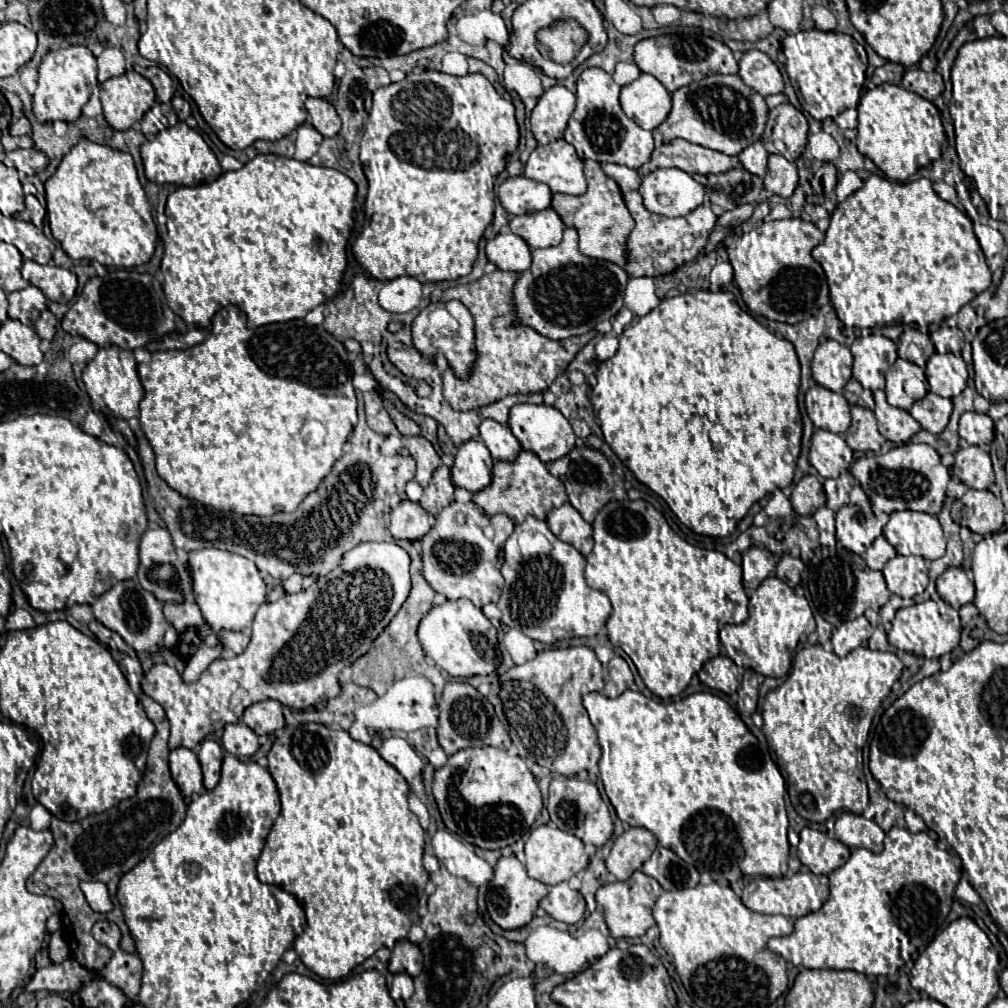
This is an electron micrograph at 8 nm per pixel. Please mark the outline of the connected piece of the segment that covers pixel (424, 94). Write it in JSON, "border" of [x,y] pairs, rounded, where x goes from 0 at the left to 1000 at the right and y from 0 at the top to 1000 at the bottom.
{"border":[[[419,70],[419,72],[405,72],[401,80],[397,82],[387,82],[383,86],[377,86],[371,90],[371,104],[365,114],[363,130],[357,140],[357,160],[361,174],[365,178],[365,193],[363,193],[363,211],[367,213],[365,225],[357,231],[353,237],[349,249],[355,261],[375,279],[381,277],[393,277],[397,273],[407,273],[413,275],[417,281],[435,281],[442,277],[452,277],[458,273],[464,273],[468,269],[468,263],[472,259],[474,251],[474,241],[482,229],[482,225],[488,221],[490,215],[490,178],[500,170],[502,166],[502,156],[504,152],[510,152],[514,146],[514,122],[510,116],[510,104],[496,96],[488,82],[478,74],[460,74],[460,76],[448,76],[437,70]]]}

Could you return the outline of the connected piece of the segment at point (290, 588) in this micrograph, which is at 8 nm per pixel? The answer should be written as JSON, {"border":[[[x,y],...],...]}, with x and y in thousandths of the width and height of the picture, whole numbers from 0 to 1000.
{"border":[[[292,568],[282,578],[280,578],[284,588],[295,588],[300,585],[301,571],[297,568]]]}

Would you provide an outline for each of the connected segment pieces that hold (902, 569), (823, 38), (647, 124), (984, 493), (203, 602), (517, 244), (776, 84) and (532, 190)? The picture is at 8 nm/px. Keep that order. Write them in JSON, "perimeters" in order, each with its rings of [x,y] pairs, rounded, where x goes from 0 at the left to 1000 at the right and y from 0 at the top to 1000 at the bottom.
{"perimeters":[[[[889,551],[877,561],[875,568],[881,584],[896,593],[906,593],[909,588],[915,588],[922,577],[918,556],[907,551]]],[[[794,31],[792,35],[780,35],[776,41],[780,55],[780,70],[796,92],[796,106],[810,118],[817,120],[829,116],[837,108],[847,108],[853,98],[859,72],[859,51],[847,37],[829,31]]],[[[637,72],[631,80],[617,86],[615,104],[637,128],[647,130],[663,116],[667,96],[649,74]]],[[[960,483],[960,486],[952,495],[946,497],[944,501],[944,515],[954,521],[954,523],[960,523],[962,527],[970,529],[970,531],[978,531],[978,529],[988,529],[994,525],[996,521],[996,501],[990,493],[986,493],[982,489],[981,485],[964,485]]],[[[198,545],[188,549],[187,561],[190,566],[194,598],[212,630],[216,630],[220,624],[240,626],[242,622],[250,620],[254,604],[264,596],[264,578],[248,555],[228,547]]],[[[494,231],[482,243],[482,255],[498,269],[518,271],[526,265],[528,253],[524,241],[510,231]]],[[[752,49],[740,51],[736,55],[732,74],[744,88],[754,92],[756,96],[778,90],[778,80],[776,80],[772,66],[764,61],[764,57],[760,53],[756,53]]],[[[520,174],[504,176],[496,188],[494,197],[506,213],[522,213],[546,205],[548,189],[536,180],[528,180]]]]}

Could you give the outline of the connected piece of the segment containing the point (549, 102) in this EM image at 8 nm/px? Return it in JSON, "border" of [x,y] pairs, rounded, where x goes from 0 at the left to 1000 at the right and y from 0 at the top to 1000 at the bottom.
{"border":[[[558,84],[546,86],[534,98],[534,102],[526,114],[528,132],[534,143],[544,144],[560,134],[563,118],[571,104],[569,100],[571,100],[569,92]]]}

